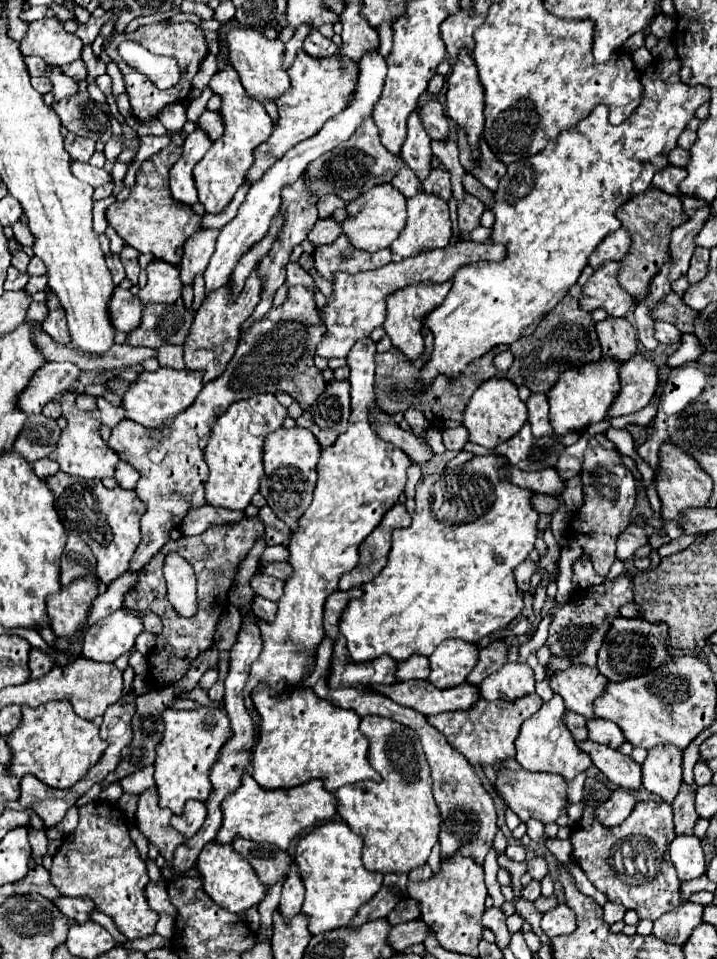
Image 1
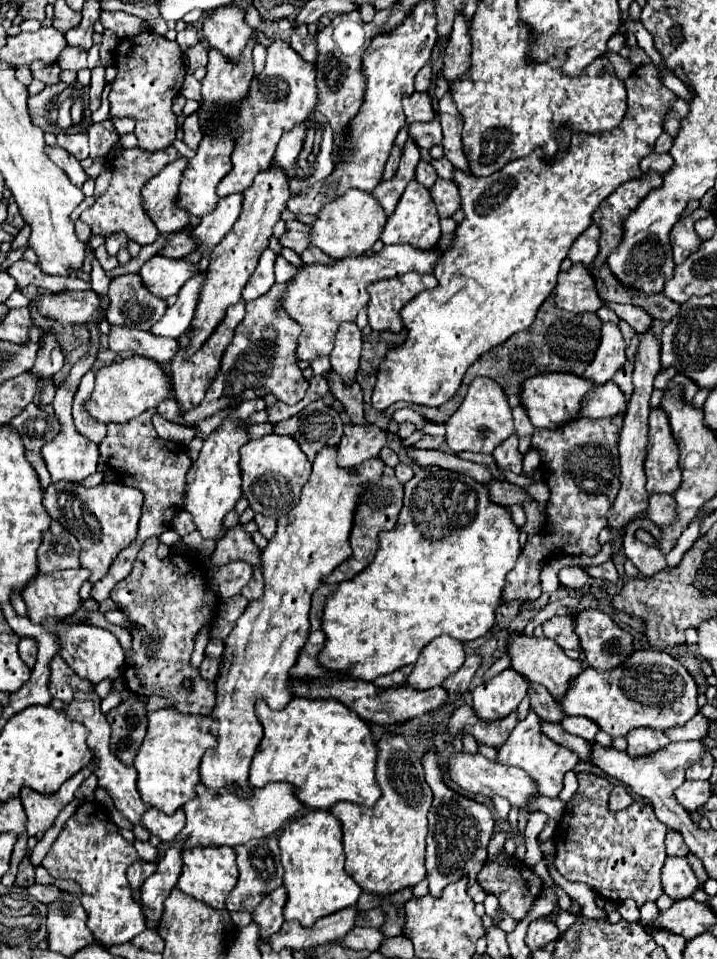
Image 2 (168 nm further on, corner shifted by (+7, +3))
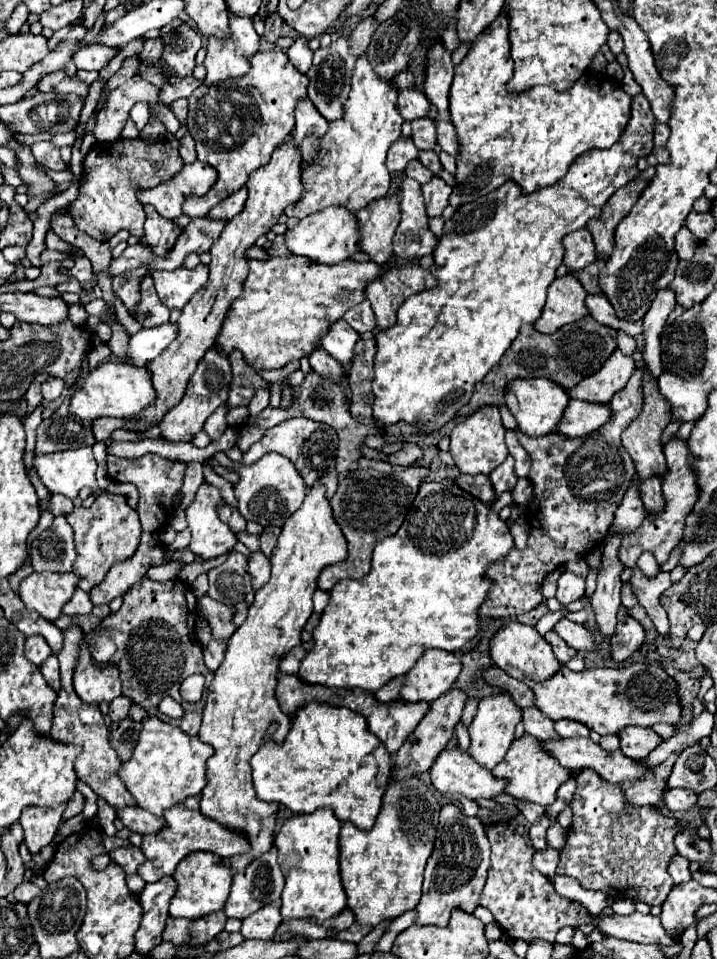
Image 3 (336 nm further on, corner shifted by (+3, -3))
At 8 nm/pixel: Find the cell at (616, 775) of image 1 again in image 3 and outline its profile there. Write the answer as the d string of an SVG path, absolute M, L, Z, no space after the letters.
M528 707L528 709L524 709L522 723L524 723L526 733L530 733L532 737L536 737L536 739L540 739L540 741L560 739L560 737L556 735L556 731L554 731L554 721L548 719L538 707Z

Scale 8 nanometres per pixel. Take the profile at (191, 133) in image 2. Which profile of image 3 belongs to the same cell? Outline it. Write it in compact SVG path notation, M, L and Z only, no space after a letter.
M186 133L182 139L180 139L180 157L184 163L192 163L196 161L196 149L194 149L194 139L190 133Z

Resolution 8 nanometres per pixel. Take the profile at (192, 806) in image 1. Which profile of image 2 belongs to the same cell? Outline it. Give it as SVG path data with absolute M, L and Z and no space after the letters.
M148 809L144 815L142 815L142 825L148 833L152 835L158 835L164 843L172 841L184 827L184 811L178 809L174 815L166 815L166 813L160 813L158 809Z

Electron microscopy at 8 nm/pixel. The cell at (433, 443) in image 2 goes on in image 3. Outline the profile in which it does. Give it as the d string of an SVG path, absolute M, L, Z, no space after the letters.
M408 443L402 451L394 453L394 455L388 455L386 461L390 461L394 467L398 469L408 469L412 467L416 461L420 461L424 457L424 449L416 443Z

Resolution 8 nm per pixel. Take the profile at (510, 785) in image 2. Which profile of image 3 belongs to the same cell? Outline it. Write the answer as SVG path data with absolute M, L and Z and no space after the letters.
M444 749L430 769L432 785L442 793L458 793L468 799L494 799L504 793L508 779L496 779L460 749Z

